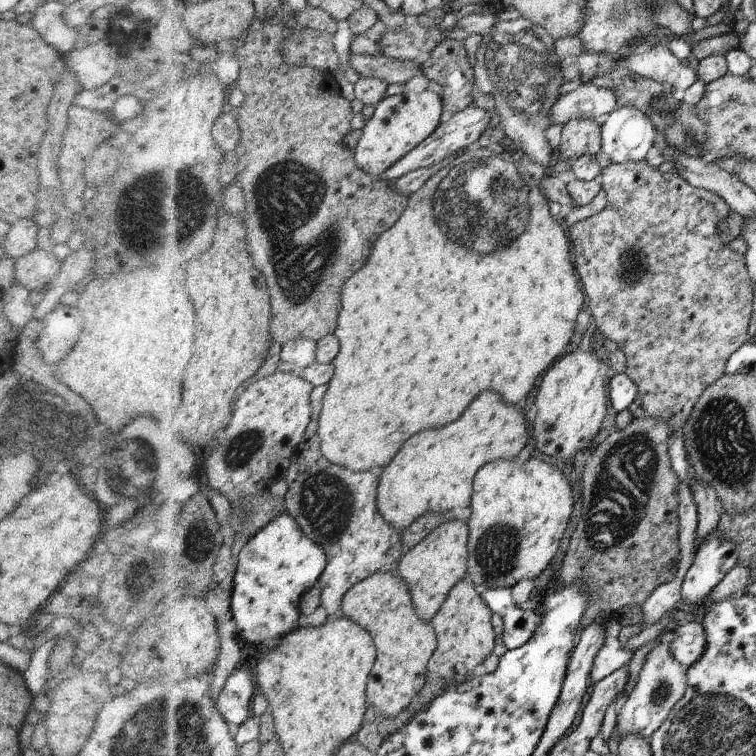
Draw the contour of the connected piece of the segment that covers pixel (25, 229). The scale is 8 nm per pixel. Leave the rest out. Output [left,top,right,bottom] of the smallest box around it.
[2,217,42,260]

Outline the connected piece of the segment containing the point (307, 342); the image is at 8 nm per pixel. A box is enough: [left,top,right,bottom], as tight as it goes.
[278,338,319,374]

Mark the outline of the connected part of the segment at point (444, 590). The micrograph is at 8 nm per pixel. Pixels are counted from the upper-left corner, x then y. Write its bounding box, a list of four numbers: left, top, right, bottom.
[398,519,469,622]

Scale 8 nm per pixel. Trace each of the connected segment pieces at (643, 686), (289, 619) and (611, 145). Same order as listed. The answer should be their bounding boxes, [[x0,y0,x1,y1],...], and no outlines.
[[615,631,687,744],[232,512,329,644],[601,108,659,163]]

